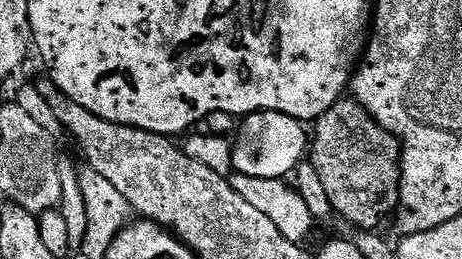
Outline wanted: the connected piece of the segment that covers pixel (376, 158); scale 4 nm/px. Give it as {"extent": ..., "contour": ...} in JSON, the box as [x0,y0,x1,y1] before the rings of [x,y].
{"extent":[308,100,402,231],"contour":[[[340,100],[313,123],[308,160],[332,196],[334,214],[359,230],[377,231],[386,209],[398,202],[402,146],[360,103]]]}

